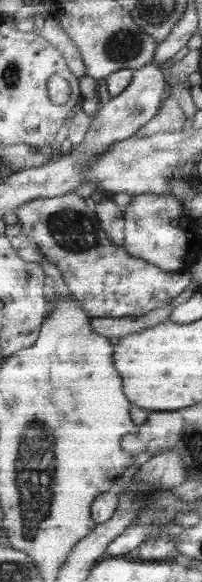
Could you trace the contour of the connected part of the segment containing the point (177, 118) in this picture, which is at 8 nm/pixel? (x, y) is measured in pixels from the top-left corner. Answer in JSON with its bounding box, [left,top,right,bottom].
[133,99,185,139]

